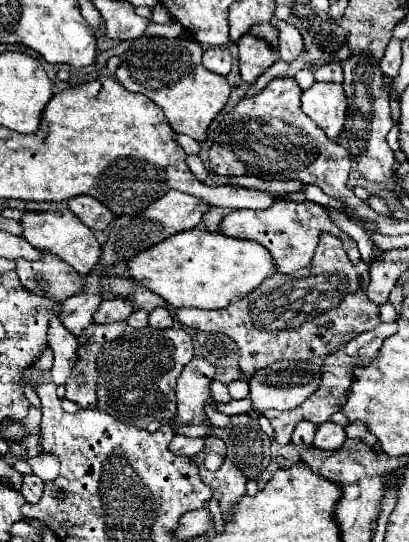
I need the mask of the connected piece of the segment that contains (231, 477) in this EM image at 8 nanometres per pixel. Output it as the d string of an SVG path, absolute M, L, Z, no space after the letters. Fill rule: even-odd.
M210 437L206 439L206 447L194 455L194 465L198 467L198 475L202 479L202 483L206 483L208 487L212 487L214 491L214 497L220 499L220 509L222 509L222 515L224 519L230 517L230 509L234 509L234 503L246 495L246 475L234 467L234 463L226 457L226 445L220 441L220 437ZM210 451L216 451L224 457L224 463L220 465L218 471L208 471L204 467L204 457L210 453Z

